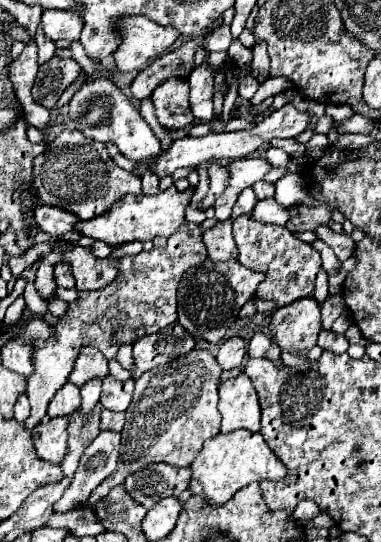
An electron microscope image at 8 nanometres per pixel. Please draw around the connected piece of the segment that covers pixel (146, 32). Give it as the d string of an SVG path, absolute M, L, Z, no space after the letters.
M126 16L124 20L116 20L116 24L120 24L120 48L112 56L114 56L116 68L120 72L132 72L132 70L144 68L144 64L150 58L164 54L180 36L174 28L160 26L152 20L148 20L146 16Z

